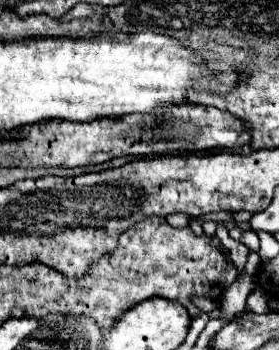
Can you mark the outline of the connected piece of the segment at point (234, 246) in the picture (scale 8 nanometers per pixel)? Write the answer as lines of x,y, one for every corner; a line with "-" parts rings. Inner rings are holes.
218,223
216,237
218,237
218,239
222,241
222,245
228,249
230,259
232,259
232,265
234,265
234,267
238,269
238,273
242,275
242,273
244,273
244,263
246,263
246,257
248,257
248,247
246,247
244,243
240,243
240,241
230,239
228,229
226,229
222,223

